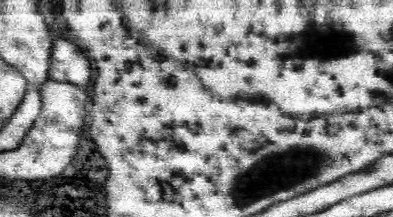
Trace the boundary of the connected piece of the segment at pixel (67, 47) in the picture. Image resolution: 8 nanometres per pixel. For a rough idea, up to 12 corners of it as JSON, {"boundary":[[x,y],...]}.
{"boundary":[[55,36],[49,78],[83,87],[87,58],[73,37]]}

